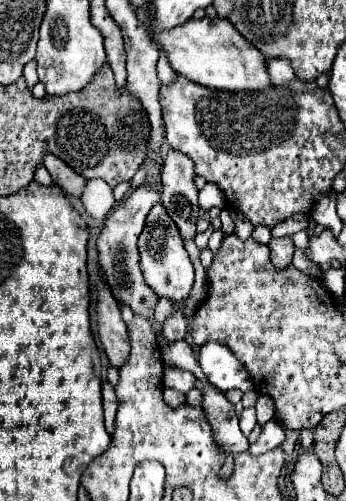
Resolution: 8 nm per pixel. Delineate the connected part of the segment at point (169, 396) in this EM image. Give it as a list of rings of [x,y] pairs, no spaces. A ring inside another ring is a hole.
[[[165,389],[163,399],[169,407],[179,407],[181,403],[185,403],[185,395],[181,391],[173,391],[173,389]]]

